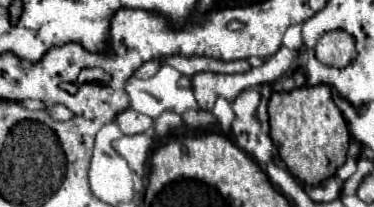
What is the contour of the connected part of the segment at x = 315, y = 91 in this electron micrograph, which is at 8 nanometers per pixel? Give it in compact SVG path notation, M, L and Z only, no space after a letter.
M328 85L300 87L292 93L274 93L268 103L270 137L278 147L278 155L286 163L288 171L304 185L318 185L330 179L338 167L346 161L350 145L350 131L334 105Z

